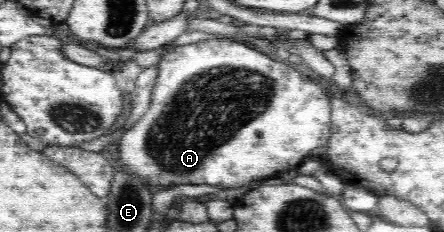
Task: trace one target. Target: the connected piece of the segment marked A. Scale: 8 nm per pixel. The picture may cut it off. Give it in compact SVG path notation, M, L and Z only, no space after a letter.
M206 40L196 44L184 44L165 54L158 63L158 78L153 84L151 101L148 110L132 125L132 128L123 132L119 139L116 152L116 161L122 168L130 173L142 177L152 189L171 187L174 185L212 185L223 188L238 188L248 185L249 182L271 176L280 176L282 172L297 170L298 166L309 158L310 152L316 148L324 147L331 138L331 108L329 93L316 79L304 78L291 64L282 60L273 60L266 54L233 40Z

